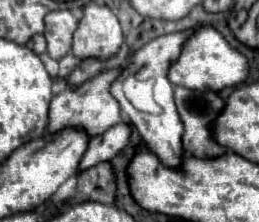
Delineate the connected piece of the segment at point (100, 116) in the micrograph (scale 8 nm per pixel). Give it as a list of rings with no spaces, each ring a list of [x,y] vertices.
[[[102,68],[102,72],[98,76],[94,76],[92,80],[84,82],[80,88],[72,90],[66,88],[62,92],[58,92],[50,104],[50,132],[58,132],[58,128],[68,128],[74,124],[82,124],[82,128],[86,128],[86,132],[90,132],[90,136],[98,136],[102,132],[106,132],[110,126],[122,122],[122,110],[118,106],[118,100],[110,94],[110,84],[114,80],[118,80],[122,74],[122,68]]]

